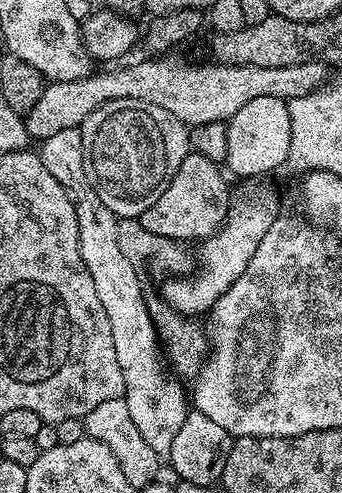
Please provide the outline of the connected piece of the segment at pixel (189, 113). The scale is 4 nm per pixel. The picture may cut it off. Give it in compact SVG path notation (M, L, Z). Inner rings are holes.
M147 58L132 68L115 66L112 72L99 72L85 80L51 82L37 100L37 106L25 113L27 130L32 141L42 142L61 130L79 128L105 102L121 98L137 98L153 102L161 110L169 110L181 123L194 126L205 123L224 123L231 119L245 102L253 98L281 98L291 101L301 98L326 83L326 65L298 63L295 66L249 66L248 64L194 64L191 60Z

